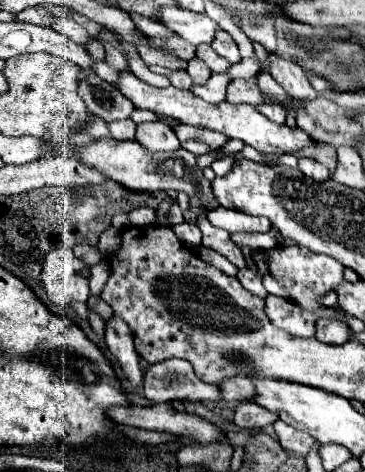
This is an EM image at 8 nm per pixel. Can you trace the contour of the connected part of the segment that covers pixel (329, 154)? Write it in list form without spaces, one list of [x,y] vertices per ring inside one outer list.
[[[314,144],[306,150],[298,150],[294,152],[294,156],[302,158],[302,156],[308,156],[308,158],[314,158],[318,162],[322,162],[330,172],[334,172],[334,166],[336,166],[336,148],[330,146],[330,144]]]

